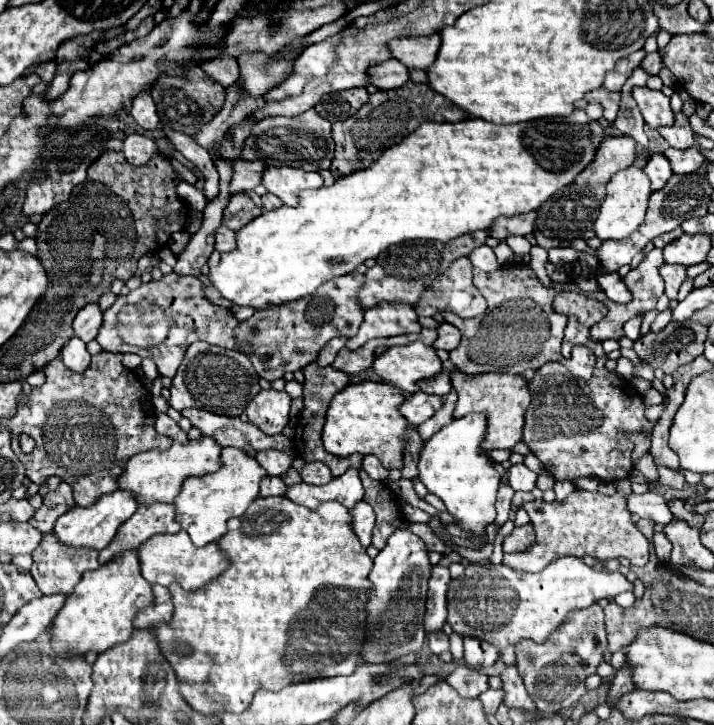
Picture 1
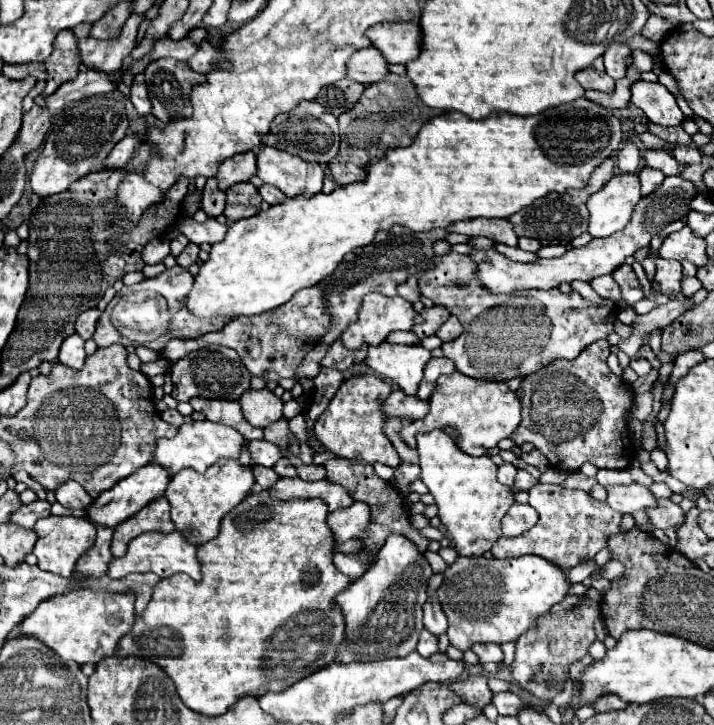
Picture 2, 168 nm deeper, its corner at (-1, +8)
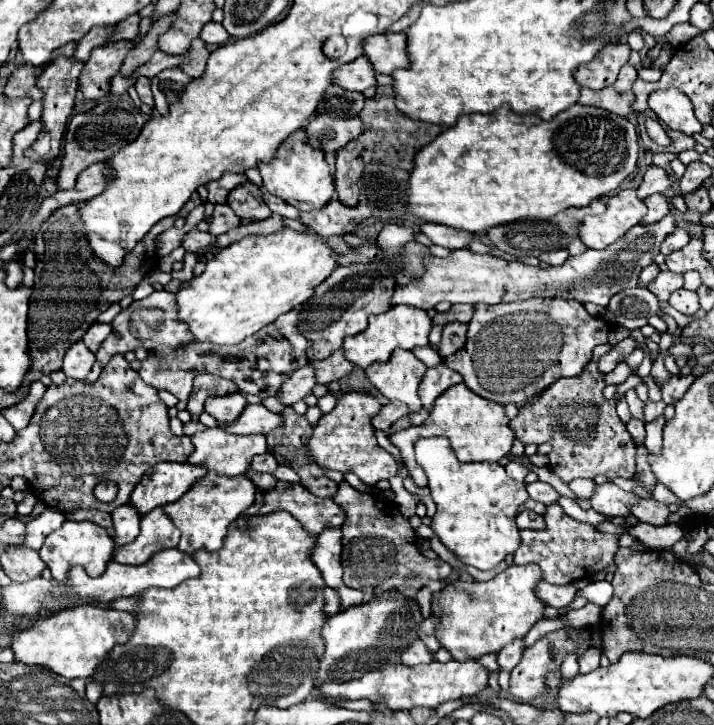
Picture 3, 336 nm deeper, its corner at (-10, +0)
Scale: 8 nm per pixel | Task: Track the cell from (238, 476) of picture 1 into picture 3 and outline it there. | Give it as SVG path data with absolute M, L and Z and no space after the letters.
M210 471L210 475L196 481L178 501L162 507L164 513L172 519L172 523L182 533L178 549L188 555L196 553L202 547L206 547L210 551L220 549L224 543L228 525L232 521L236 521L254 503L254 493L256 493L256 487L246 475L228 477L228 475L220 475L220 473Z

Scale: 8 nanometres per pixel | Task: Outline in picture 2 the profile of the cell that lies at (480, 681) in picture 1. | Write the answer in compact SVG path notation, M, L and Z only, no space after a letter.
M471 675L467 679L453 681L453 683L449 683L449 689L455 691L465 703L473 703L479 707L485 707L493 697L485 675L475 675L475 677Z

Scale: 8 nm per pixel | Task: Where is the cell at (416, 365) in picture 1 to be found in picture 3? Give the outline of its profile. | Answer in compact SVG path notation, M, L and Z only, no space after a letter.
M396 349L388 363L374 363L364 369L372 385L390 401L402 401L410 413L420 411L418 385L424 377L426 365L414 357L412 351Z

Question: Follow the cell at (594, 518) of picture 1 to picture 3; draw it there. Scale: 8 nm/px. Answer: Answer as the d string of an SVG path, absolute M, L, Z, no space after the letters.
M560 505L548 507L544 519L546 519L544 531L522 531L520 533L522 543L514 553L516 565L536 563L544 573L544 581L552 585L570 585L576 579L590 579L596 571L606 571L606 567L612 563L616 555L612 553L614 551L612 535L598 533L592 525L570 519Z

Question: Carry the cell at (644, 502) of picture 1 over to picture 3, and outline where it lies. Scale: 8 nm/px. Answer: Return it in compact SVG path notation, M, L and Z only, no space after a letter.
M604 483L604 485L596 485L594 493L590 497L592 509L606 515L606 517L618 517L618 515L628 515L632 503L640 499L634 493L626 493L620 487L616 487L614 483Z

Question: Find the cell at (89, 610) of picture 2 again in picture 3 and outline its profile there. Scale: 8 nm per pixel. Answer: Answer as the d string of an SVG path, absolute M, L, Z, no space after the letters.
M76 605L46 619L38 619L12 639L14 661L24 665L40 665L66 679L90 677L98 663L114 645L126 643L134 631L134 615L116 609L100 609L96 605Z

